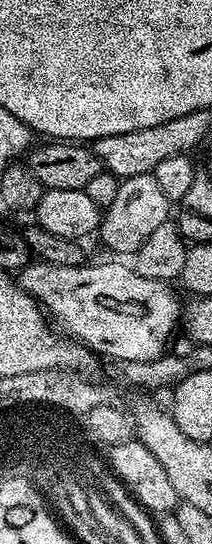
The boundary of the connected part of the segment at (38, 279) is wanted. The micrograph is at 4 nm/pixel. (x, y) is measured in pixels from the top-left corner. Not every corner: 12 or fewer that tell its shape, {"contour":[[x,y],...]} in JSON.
{"contour":[[31,261],[17,281],[68,336],[123,363],[180,326],[170,282]]}

